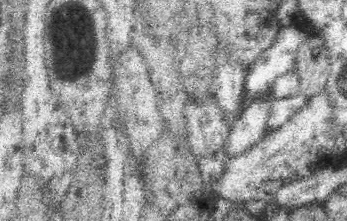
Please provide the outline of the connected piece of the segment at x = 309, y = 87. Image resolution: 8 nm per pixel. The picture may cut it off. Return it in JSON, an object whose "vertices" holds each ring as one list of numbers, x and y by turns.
{"vertices":[[296,17,296,27,306,35,300,49,298,57,302,57,296,62,296,71,300,75,300,94,305,97,316,97,324,90,324,85,328,81,328,49,322,37,322,29,310,25,308,21,302,21,302,17]]}

